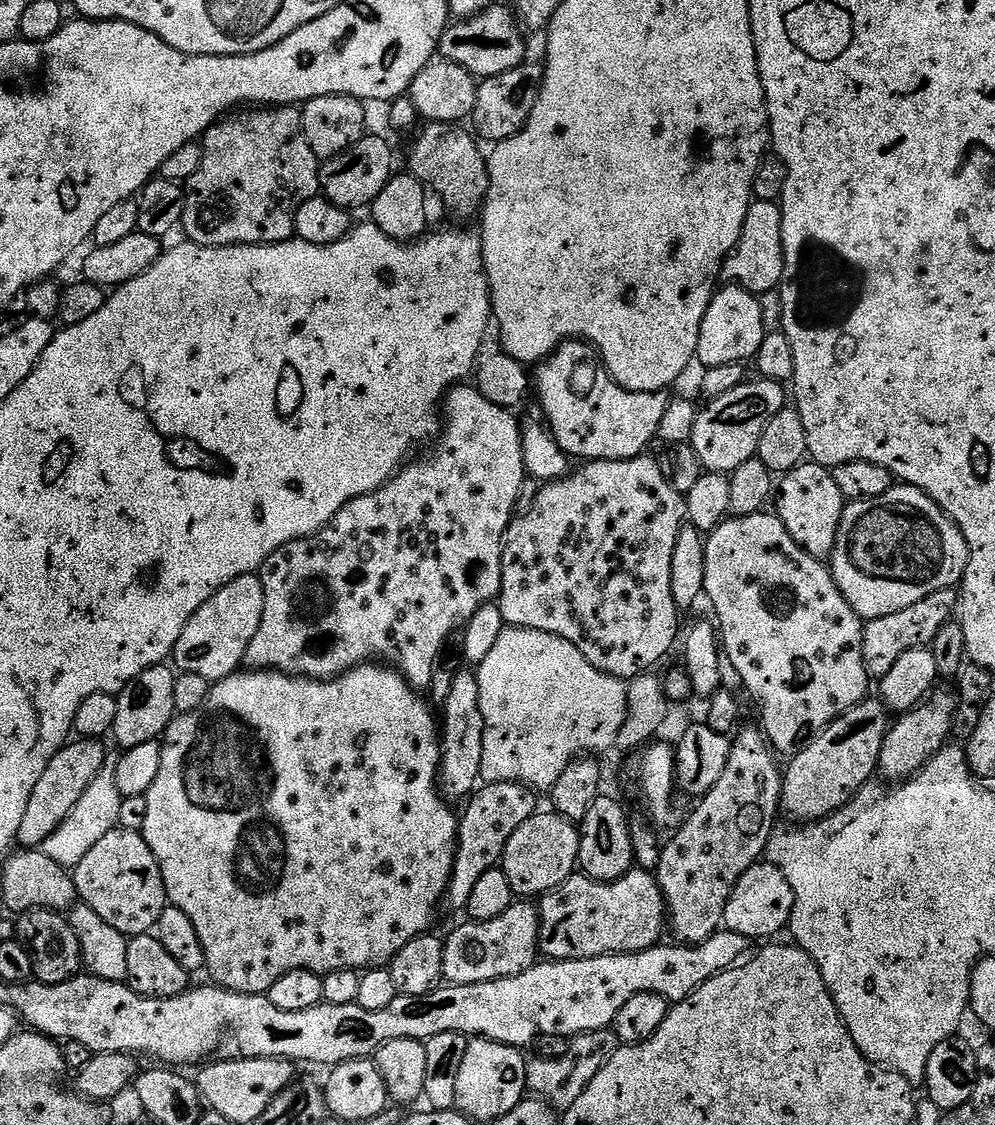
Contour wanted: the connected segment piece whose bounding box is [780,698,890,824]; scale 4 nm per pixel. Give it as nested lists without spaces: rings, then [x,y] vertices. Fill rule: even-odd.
[[[869,698],[844,712],[801,748],[782,772],[780,785],[780,806],[783,815],[788,815],[792,822],[800,824],[815,823],[836,813],[842,806],[853,799],[865,784],[869,783],[879,769],[882,742],[890,727],[890,714],[883,703],[876,698]]]

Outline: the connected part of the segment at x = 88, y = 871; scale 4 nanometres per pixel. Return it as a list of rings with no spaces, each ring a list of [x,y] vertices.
[[[117,826],[106,838],[94,845],[94,850],[78,862],[74,870],[77,897],[94,910],[114,930],[129,938],[151,933],[162,910],[169,907],[162,870],[139,832]]]

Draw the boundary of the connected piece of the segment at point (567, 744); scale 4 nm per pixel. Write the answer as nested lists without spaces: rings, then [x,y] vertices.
[[[505,627],[502,634],[498,634],[498,642],[494,642],[490,654],[475,669],[476,681],[478,682],[478,702],[482,706],[482,718],[484,719],[484,737],[482,738],[482,770],[480,779],[484,784],[497,784],[498,782],[514,782],[524,784],[533,790],[550,790],[562,778],[562,772],[566,770],[575,760],[581,759],[585,754],[600,754],[615,749],[618,742],[618,732],[623,728],[627,716],[628,685],[625,681],[614,678],[594,666],[566,638],[558,638],[554,634],[546,634],[542,630],[530,630],[529,628]]]

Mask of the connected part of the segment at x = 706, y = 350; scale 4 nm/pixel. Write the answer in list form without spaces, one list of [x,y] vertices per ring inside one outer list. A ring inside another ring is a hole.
[[[721,287],[713,295],[710,306],[702,318],[695,359],[701,360],[704,368],[726,366],[726,362],[744,364],[758,354],[758,346],[762,346],[765,335],[759,299],[744,288]]]

